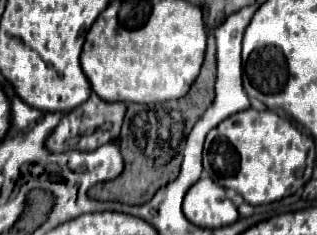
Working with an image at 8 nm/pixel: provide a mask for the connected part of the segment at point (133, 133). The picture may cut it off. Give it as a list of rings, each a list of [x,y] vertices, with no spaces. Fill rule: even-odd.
[[[209,36],[205,62],[201,66],[201,74],[197,76],[191,90],[179,100],[155,102],[155,104],[127,104],[119,146],[125,160],[125,170],[111,182],[103,182],[91,188],[89,196],[95,200],[115,200],[123,204],[145,204],[153,198],[153,194],[165,184],[173,182],[179,174],[185,140],[195,126],[195,122],[203,116],[203,112],[213,104],[215,98],[215,40]]]

